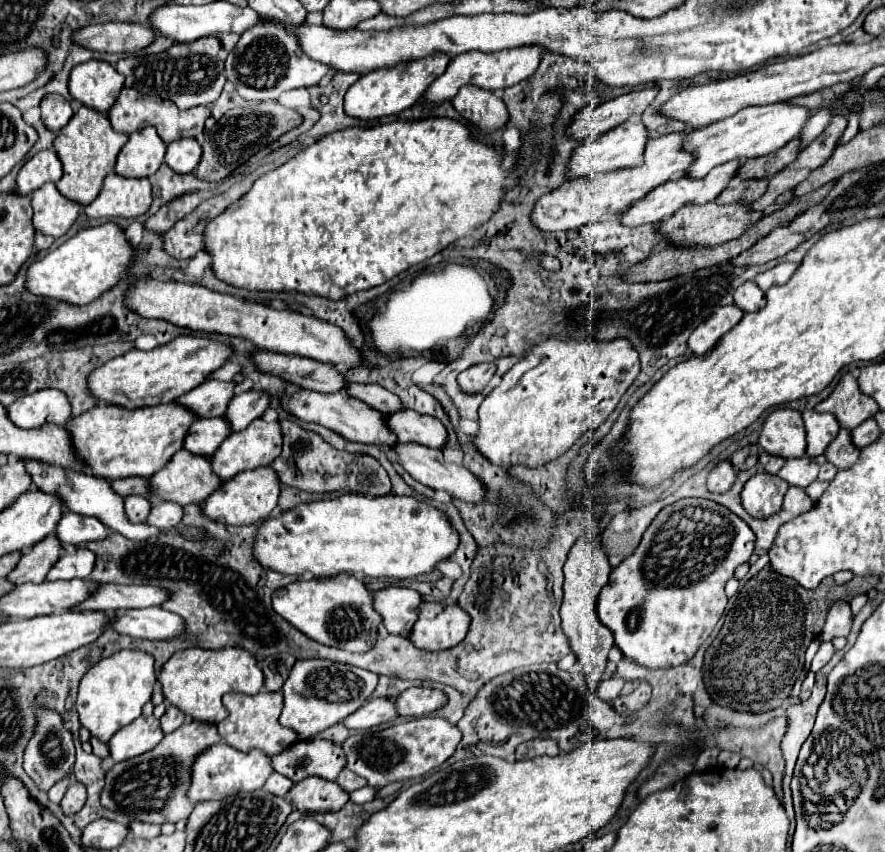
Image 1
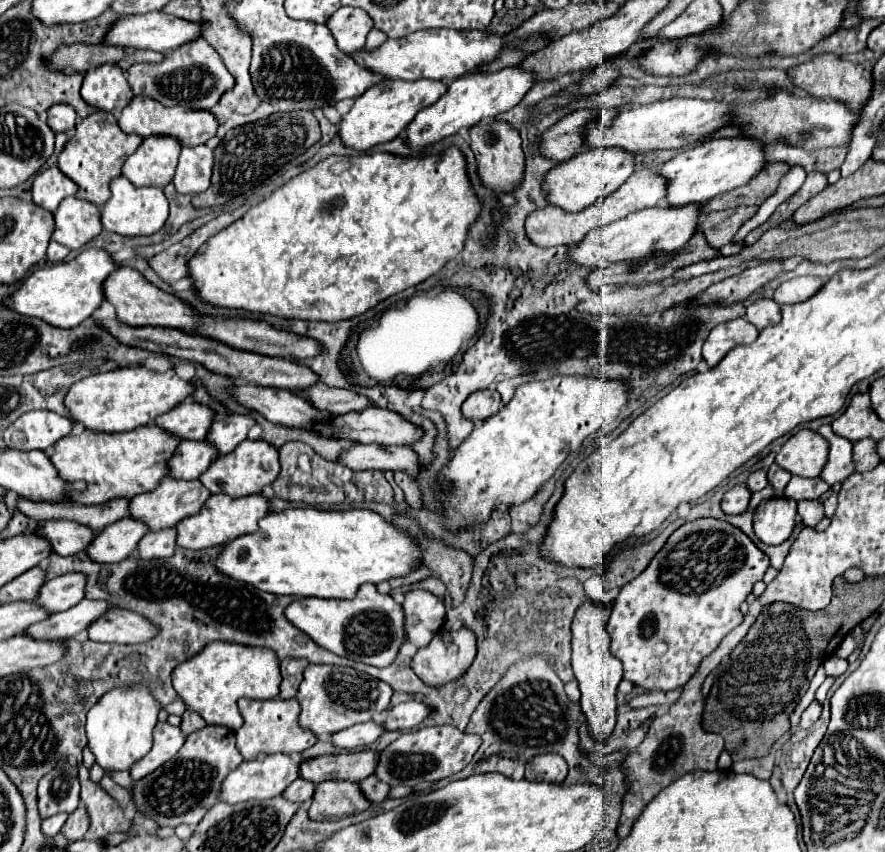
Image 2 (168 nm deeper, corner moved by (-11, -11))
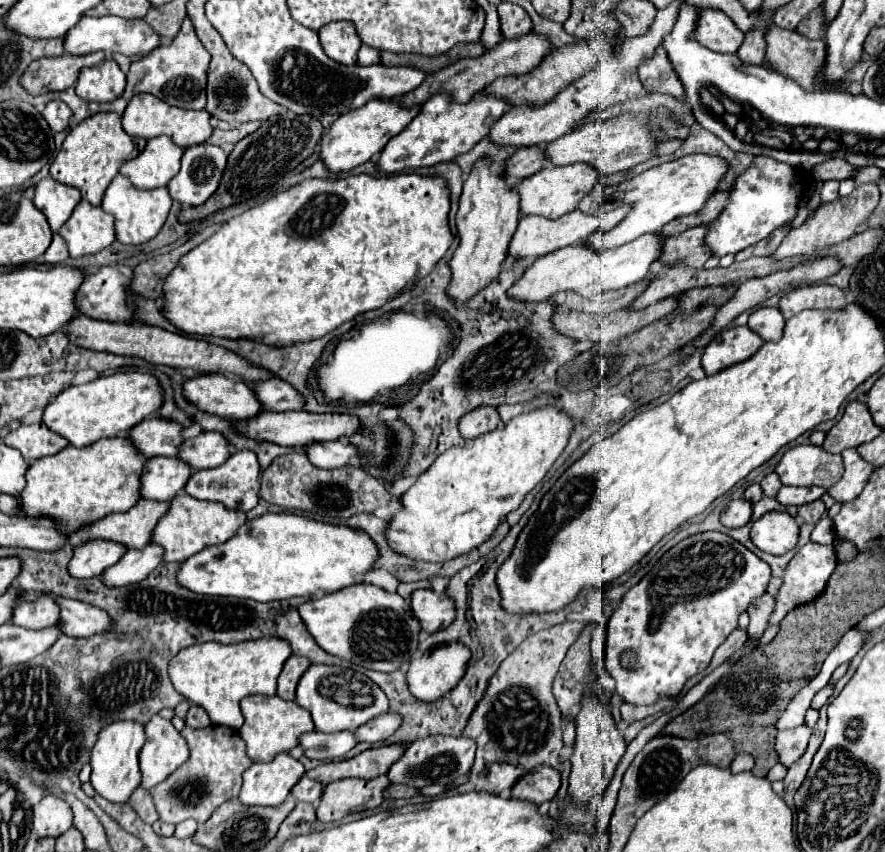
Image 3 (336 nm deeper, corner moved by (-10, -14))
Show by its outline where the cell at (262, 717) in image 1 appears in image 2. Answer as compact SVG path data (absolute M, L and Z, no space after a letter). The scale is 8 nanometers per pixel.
M240 699L238 707L244 717L244 725L236 731L236 747L246 761L252 761L260 755L270 755L270 753L296 755L316 743L316 735L310 733L308 729L302 729L298 723L300 703L296 699L288 699L288 701L282 701L282 699L268 699L268 701Z

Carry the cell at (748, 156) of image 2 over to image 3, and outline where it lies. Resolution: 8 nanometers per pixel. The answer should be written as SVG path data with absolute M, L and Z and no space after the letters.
M687 154L683 158L671 160L671 162L663 162L639 176L633 176L617 186L605 186L601 190L593 190L591 194L587 194L581 202L579 202L579 210L587 212L587 214L599 214L599 210L605 210L607 204L619 204L619 202L627 202L633 204L633 212L621 222L617 224L613 230L609 232L595 232L591 238L587 238L587 244L591 248L599 250L607 250L613 246L621 246L627 244L635 238L639 238L641 234L647 232L659 232L659 228L663 228L667 222L679 218L679 216L687 216L691 212L699 212L699 208L703 208L703 204L707 204L707 200L715 194L715 188L719 188L719 180L723 180L723 176L727 174L729 162L721 156L711 156L711 154Z

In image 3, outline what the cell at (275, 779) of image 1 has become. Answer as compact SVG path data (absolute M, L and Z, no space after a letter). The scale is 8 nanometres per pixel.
M301 778L295 788L291 790L291 796L297 798L299 802L309 802L309 804L317 804L321 798L323 786L317 780L309 780L309 778Z

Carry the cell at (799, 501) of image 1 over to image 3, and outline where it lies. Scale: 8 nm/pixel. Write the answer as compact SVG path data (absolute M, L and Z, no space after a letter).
M815 500L815 502L811 502L811 504L803 504L803 506L799 506L799 520L801 522L805 522L805 524L817 524L819 520L821 520L821 516L823 516L823 512L825 512L826 507L821 500Z

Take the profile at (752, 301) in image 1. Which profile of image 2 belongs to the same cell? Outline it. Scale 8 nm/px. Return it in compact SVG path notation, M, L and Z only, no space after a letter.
M758 299L748 307L746 319L758 329L776 325L780 321L780 305L774 299Z

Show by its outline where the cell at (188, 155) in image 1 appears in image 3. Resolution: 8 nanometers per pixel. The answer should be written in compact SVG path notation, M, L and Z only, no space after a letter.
M199 144L185 150L179 174L167 184L173 200L185 206L203 204L219 186L227 152L219 146Z

